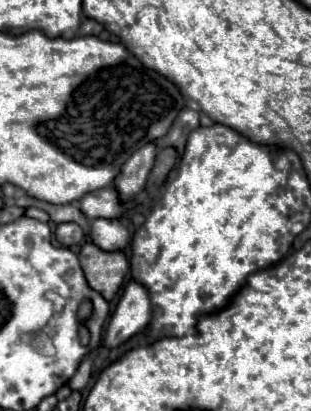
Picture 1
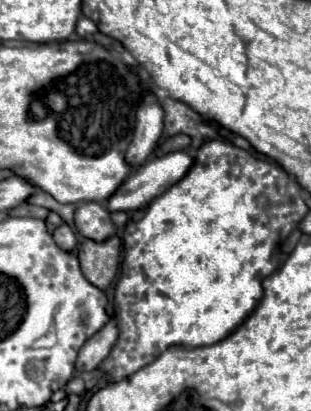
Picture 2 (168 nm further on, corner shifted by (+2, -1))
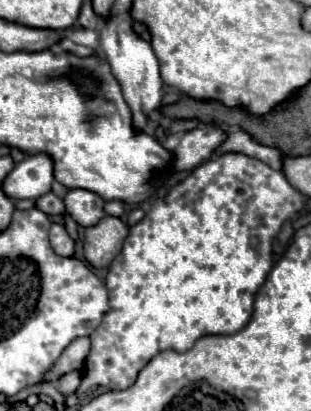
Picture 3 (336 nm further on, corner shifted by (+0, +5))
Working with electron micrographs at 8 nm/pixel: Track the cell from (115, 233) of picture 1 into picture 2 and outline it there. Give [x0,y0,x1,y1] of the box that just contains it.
[75,202,117,242]

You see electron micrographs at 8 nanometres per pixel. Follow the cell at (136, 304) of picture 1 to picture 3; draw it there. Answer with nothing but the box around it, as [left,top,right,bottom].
[43,338,91,382]

